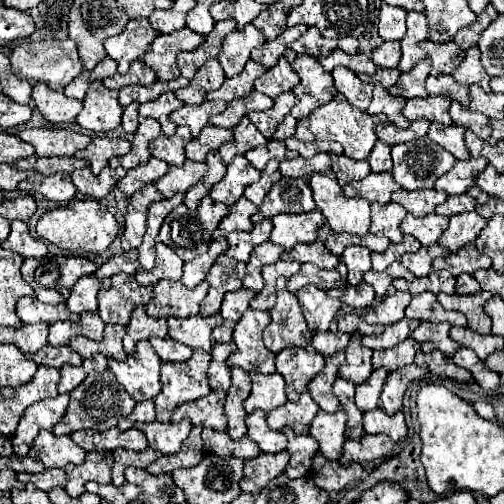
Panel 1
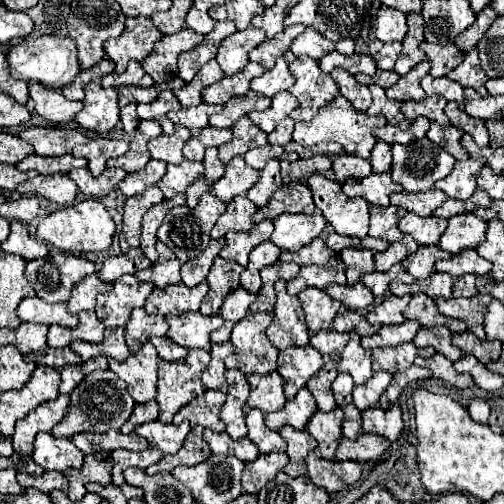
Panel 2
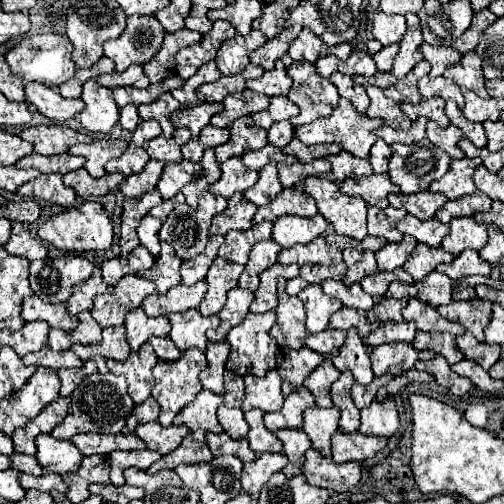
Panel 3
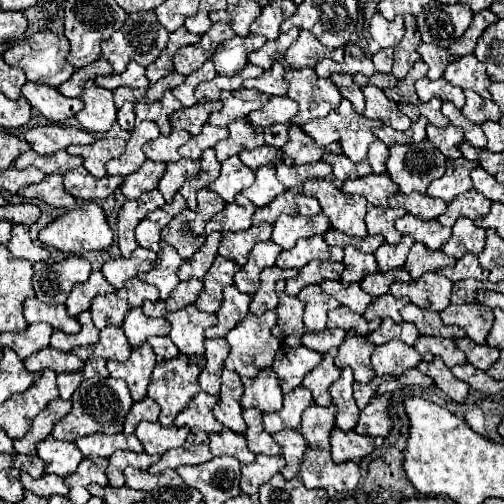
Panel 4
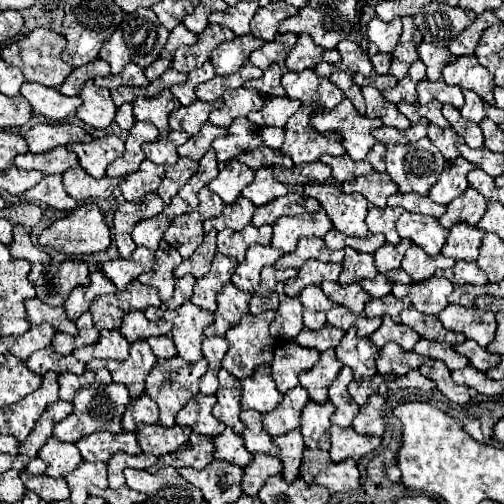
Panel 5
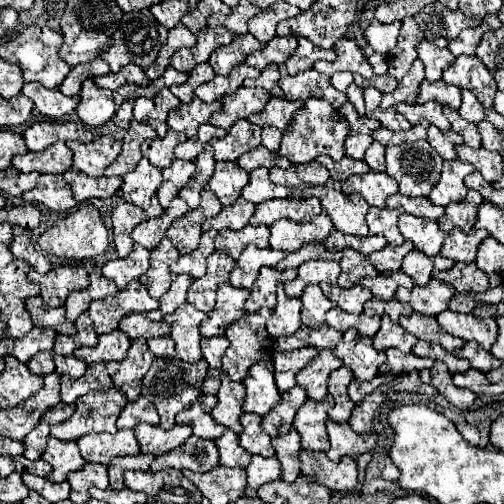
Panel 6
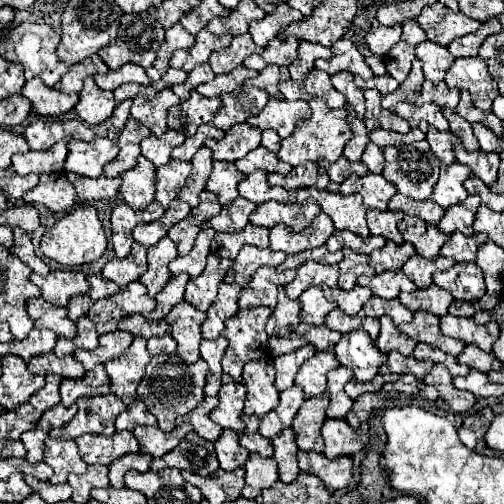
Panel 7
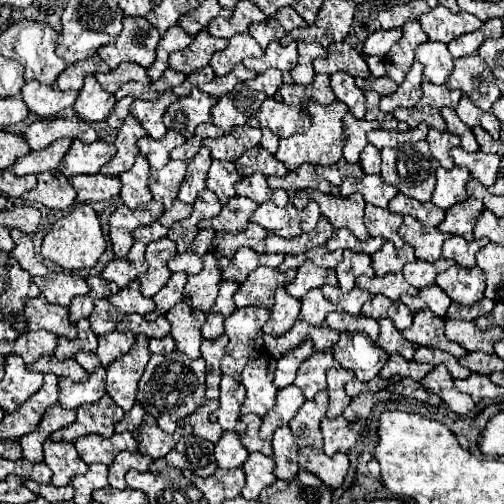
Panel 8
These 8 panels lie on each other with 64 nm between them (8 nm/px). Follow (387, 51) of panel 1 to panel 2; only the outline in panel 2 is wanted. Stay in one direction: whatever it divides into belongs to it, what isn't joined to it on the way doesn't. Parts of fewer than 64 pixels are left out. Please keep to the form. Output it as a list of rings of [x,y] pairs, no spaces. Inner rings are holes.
[[[388,42],[388,44],[384,44],[382,50],[374,54],[374,60],[376,60],[378,68],[380,70],[392,70],[394,64],[396,64],[396,60],[398,60],[400,48],[402,48],[400,42]]]

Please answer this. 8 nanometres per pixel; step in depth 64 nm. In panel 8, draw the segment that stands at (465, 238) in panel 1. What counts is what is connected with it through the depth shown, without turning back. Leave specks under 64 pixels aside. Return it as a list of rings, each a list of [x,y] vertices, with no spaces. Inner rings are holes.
[[[450,236],[442,246],[442,258],[452,258],[460,266],[476,266],[476,252],[490,240],[464,240],[460,236]]]

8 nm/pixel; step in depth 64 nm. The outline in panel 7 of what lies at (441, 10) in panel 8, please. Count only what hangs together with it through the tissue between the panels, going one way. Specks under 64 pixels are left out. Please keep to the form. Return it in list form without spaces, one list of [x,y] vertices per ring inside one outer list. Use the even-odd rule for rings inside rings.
[[[440,2],[426,6],[416,22],[426,32],[428,40],[440,46],[448,46],[452,40],[464,36],[466,32],[476,32],[482,26],[478,20],[472,20],[462,12],[450,12]]]

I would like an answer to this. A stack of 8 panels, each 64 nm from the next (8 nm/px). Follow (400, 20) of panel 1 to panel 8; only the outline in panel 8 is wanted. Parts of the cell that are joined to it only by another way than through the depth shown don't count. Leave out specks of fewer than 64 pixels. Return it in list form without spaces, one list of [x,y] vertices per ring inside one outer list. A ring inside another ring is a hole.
[[[392,28],[392,30],[376,30],[372,32],[366,42],[364,42],[364,54],[368,56],[386,56],[388,50],[400,40],[402,28]]]

